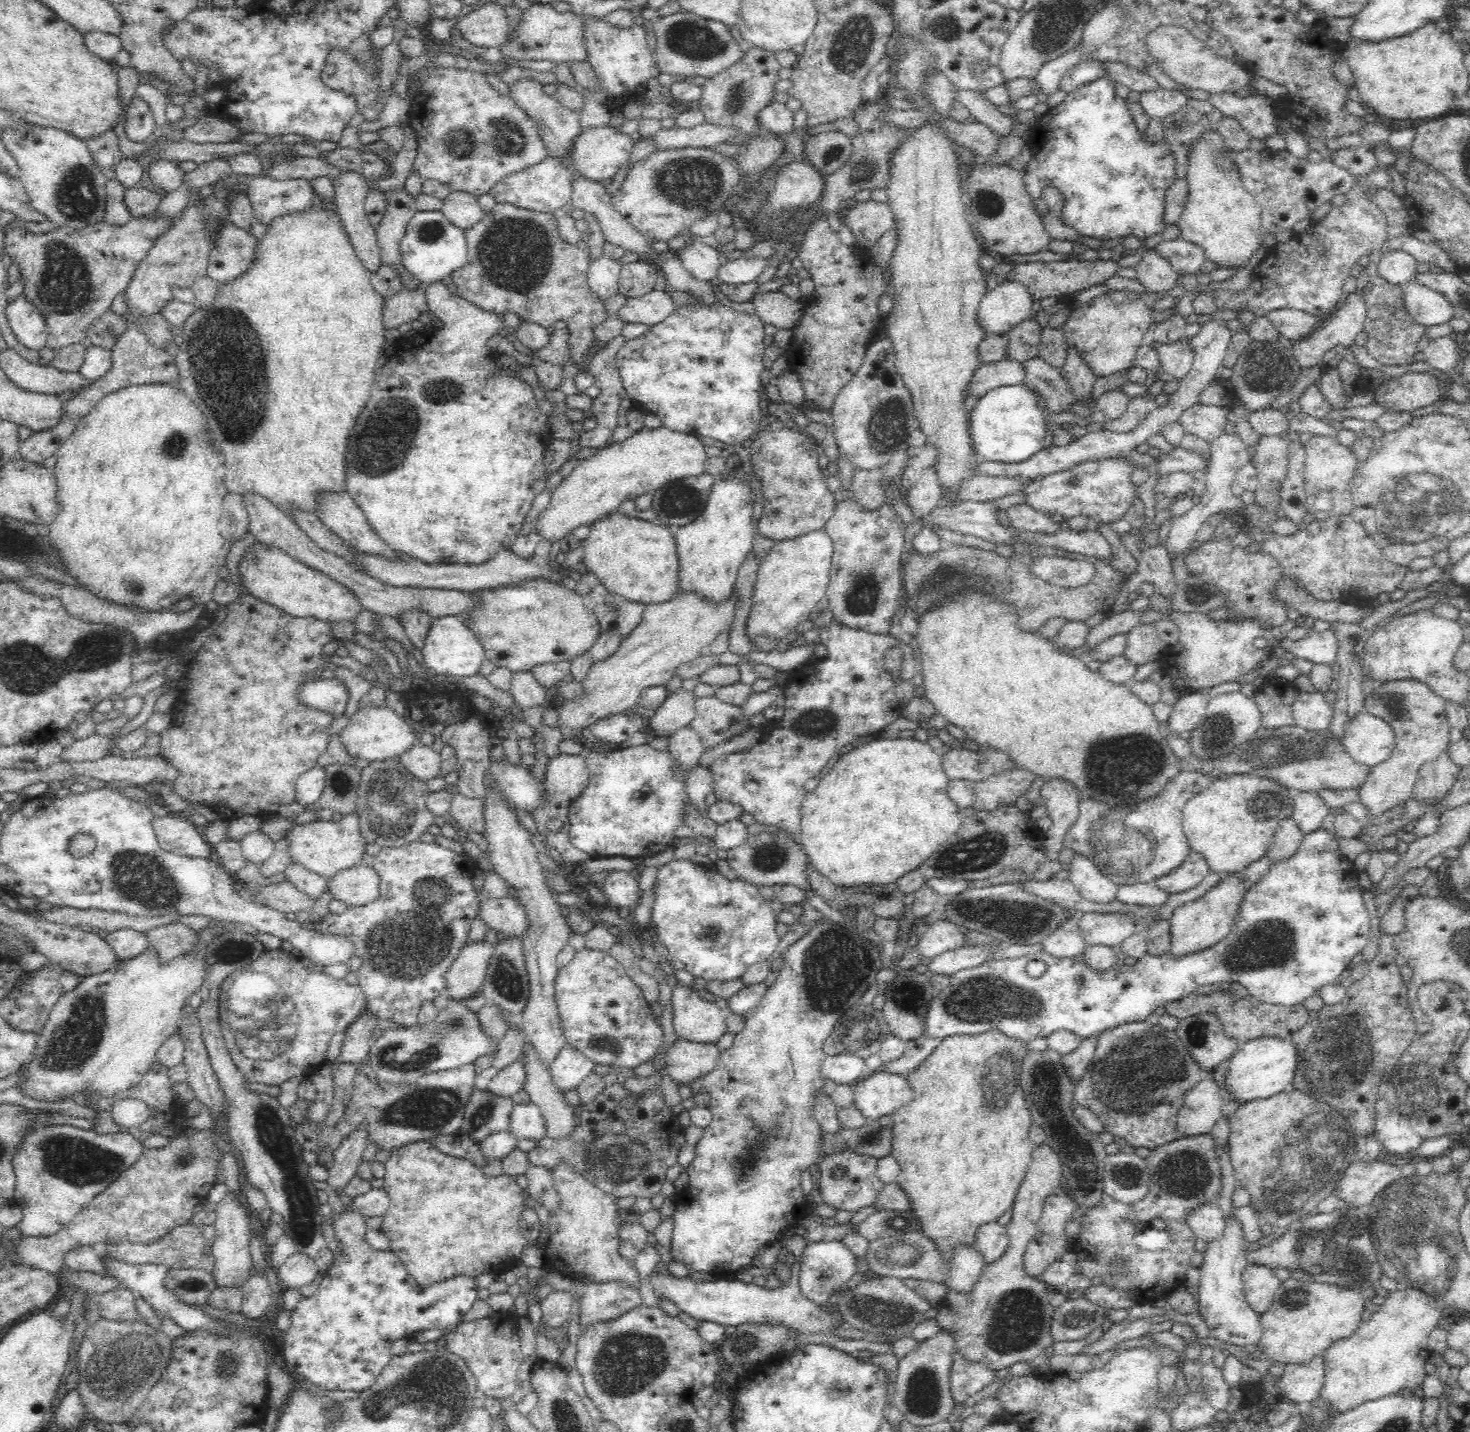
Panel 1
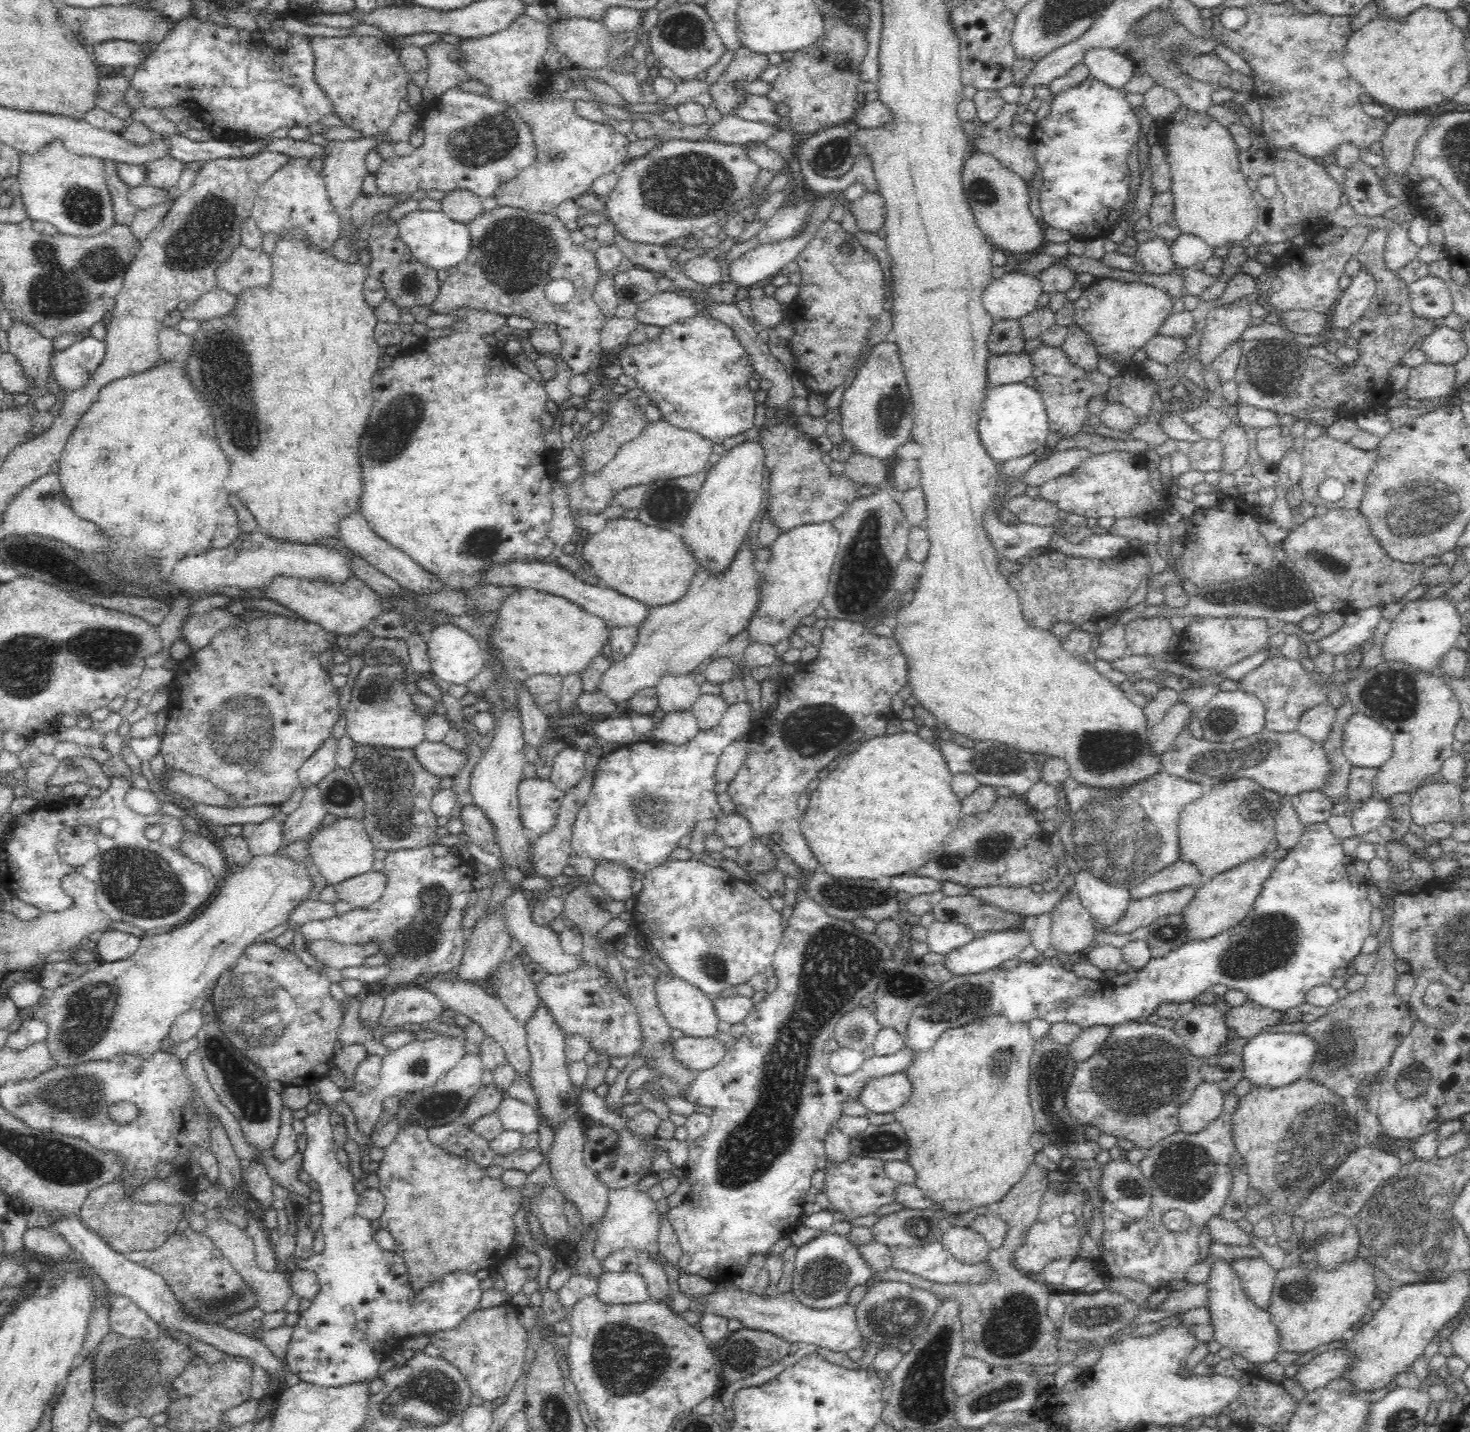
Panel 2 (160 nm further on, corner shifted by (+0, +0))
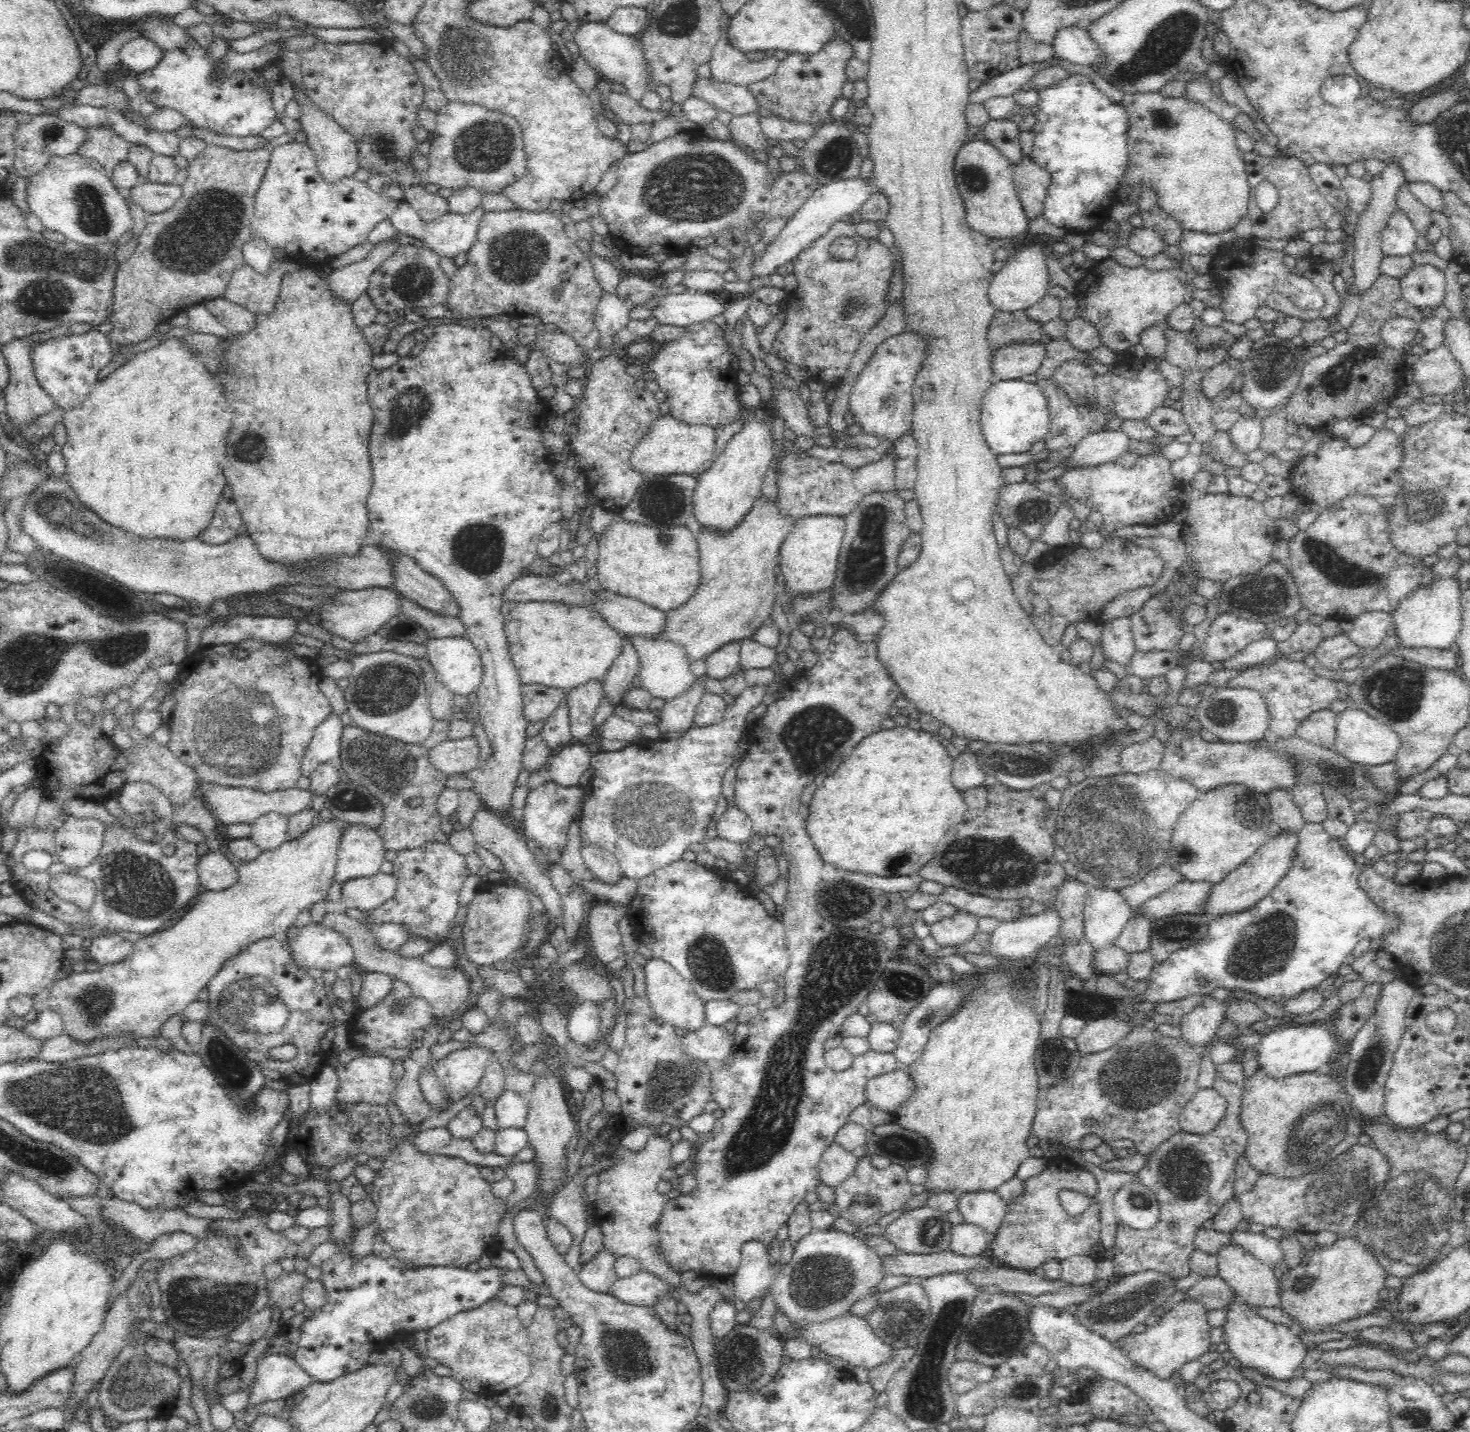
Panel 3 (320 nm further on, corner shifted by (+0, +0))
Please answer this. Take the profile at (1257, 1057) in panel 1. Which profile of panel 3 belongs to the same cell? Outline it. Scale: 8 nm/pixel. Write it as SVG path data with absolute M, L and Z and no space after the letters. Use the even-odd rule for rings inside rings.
M1321 1022L1288 1025L1273 1028L1256 1044L1258 1065L1268 1075L1282 1079L1286 1076L1314 1072L1331 1063L1338 1052L1338 1040Z

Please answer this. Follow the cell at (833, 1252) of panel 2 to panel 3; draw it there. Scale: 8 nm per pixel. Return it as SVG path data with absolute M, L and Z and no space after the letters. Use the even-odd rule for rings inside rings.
M826 1208L811 1212L811 1227L813 1230L802 1236L793 1245L792 1258L784 1263L778 1264L770 1261L767 1246L758 1240L750 1240L742 1245L741 1263L733 1274L733 1291L738 1300L748 1304L750 1300L763 1302L766 1295L770 1295L775 1303L776 1312L787 1317L795 1328L802 1328L812 1323L837 1319L850 1313L854 1302L864 1297L873 1295L881 1280L888 1276L882 1257L868 1246L861 1236L854 1236L844 1231L832 1228L835 1218Z

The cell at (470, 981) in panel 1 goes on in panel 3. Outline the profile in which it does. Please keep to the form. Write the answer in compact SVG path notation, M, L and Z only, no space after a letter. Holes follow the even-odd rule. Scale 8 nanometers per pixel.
M490 882L482 886L469 904L466 919L462 924L464 956L477 967L491 966L514 956L526 940L532 919L530 897L518 884Z

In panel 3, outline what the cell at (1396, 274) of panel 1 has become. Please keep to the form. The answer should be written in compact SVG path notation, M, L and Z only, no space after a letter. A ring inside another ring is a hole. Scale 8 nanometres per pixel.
M1394 208L1391 213L1381 232L1383 254L1390 257L1410 255L1415 250L1416 228L1402 209Z

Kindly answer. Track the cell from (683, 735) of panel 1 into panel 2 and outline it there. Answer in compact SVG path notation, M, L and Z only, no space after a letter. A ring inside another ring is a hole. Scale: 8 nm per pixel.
M691 708L674 710L666 712L658 722L653 732L654 740L674 745L687 744L697 736L699 729Z

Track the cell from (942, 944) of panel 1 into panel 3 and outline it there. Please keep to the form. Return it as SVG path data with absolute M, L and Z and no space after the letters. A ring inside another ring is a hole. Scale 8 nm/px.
M959 911L950 918L942 918L930 925L930 933L937 947L960 947L968 943L978 932L978 917L967 911Z

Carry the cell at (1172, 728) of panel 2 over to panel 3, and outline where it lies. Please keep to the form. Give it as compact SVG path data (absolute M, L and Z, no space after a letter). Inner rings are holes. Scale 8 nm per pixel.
M1148 738L1146 742L1138 742L1120 752L1120 765L1126 774L1140 774L1160 768L1165 744L1158 738Z

